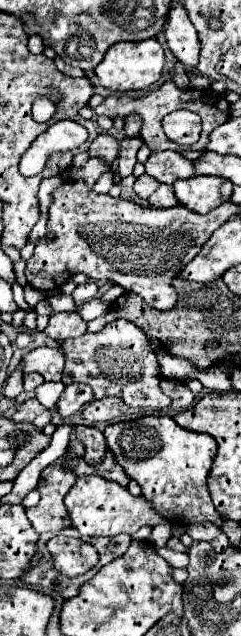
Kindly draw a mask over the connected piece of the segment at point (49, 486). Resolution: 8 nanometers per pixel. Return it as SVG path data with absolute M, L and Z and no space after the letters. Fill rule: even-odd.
M71 440L67 446L67 452L41 472L41 478L37 484L41 500L37 506L27 508L27 518L39 534L57 532L61 528L71 526L69 512L63 504L63 498L75 484L77 474L67 462L73 458L83 458L83 454L85 454L83 444L79 440Z

